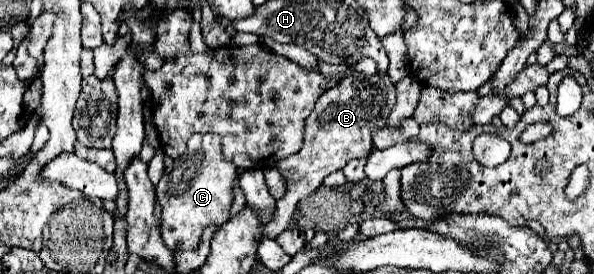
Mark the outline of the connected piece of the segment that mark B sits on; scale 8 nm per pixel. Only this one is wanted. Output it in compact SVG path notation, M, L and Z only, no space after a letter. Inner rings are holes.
M373 75L361 85L353 85L351 77L345 77L337 87L329 89L319 97L313 113L305 121L303 149L277 163L277 169L287 183L287 195L277 201L275 217L269 225L265 225L267 239L275 239L289 227L299 199L313 193L329 173L343 169L351 159L361 159L369 155L369 151L373 149L371 135L387 125L387 117L393 105L395 105L395 87L387 75L385 77Z

